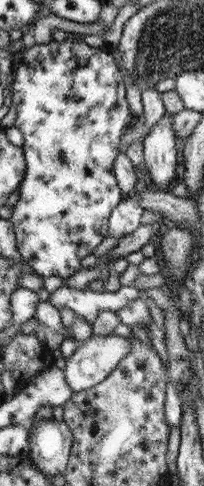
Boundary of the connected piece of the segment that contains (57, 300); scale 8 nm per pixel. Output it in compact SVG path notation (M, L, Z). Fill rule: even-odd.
M135 285L125 286L116 291L92 291L90 288L72 289L68 286L55 289L48 300L55 308L69 308L77 317L85 319L89 325L95 323L100 310L118 312L132 300L144 298L143 291Z

